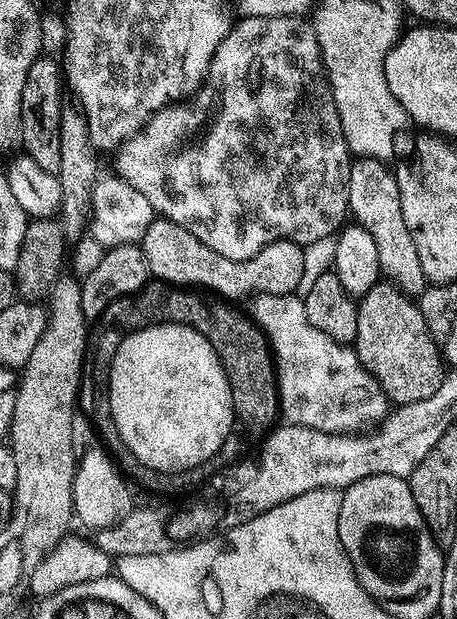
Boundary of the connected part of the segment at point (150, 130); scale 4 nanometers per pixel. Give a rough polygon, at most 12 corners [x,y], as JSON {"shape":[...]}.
{"shape":[[245,16],[116,155],[249,260],[330,238],[351,153],[300,16]]}

